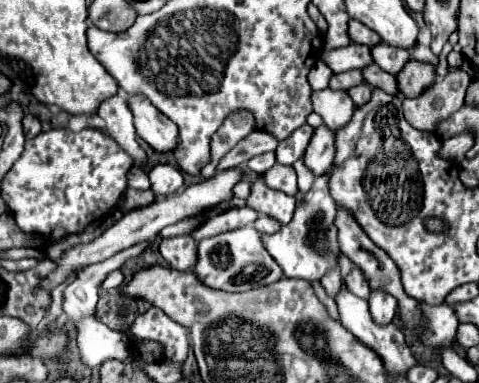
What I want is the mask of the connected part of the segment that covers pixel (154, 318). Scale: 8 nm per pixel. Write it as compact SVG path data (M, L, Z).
M151 307L143 315L135 319L135 323L129 327L129 339L153 339L163 343L165 347L165 359L183 363L189 351L189 335L187 329L179 323L171 321L161 309Z

